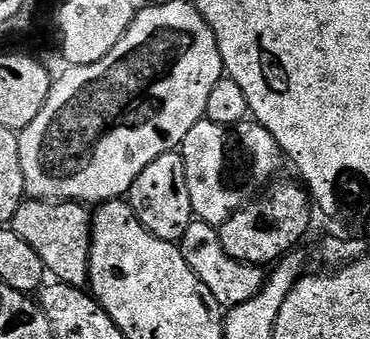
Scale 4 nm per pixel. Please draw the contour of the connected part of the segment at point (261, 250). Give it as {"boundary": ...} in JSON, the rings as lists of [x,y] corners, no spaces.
{"boundary":[[[298,181],[278,182],[218,227],[221,244],[225,252],[233,256],[233,260],[267,268],[292,253],[298,247],[295,245],[306,236],[307,229],[311,226],[311,210],[313,211],[308,191]]]}

